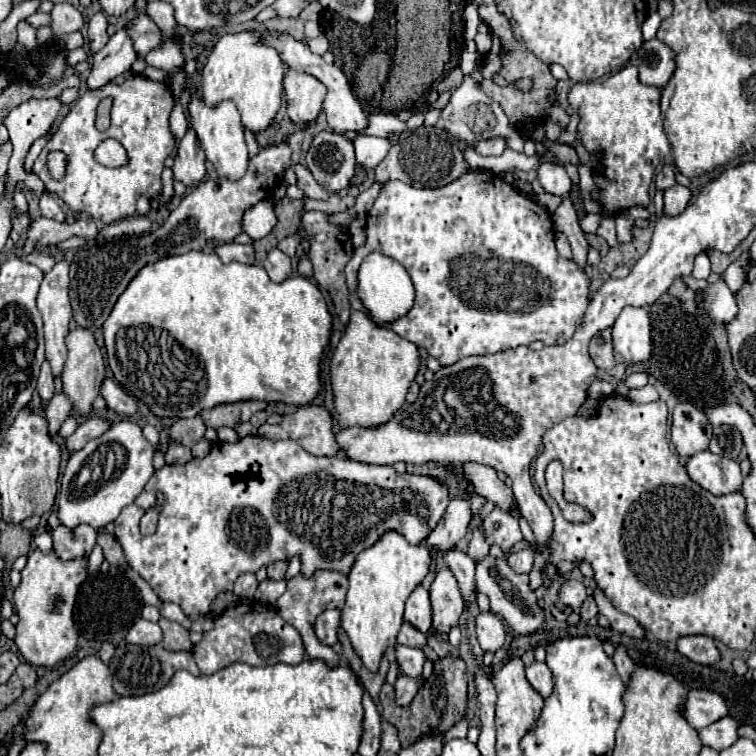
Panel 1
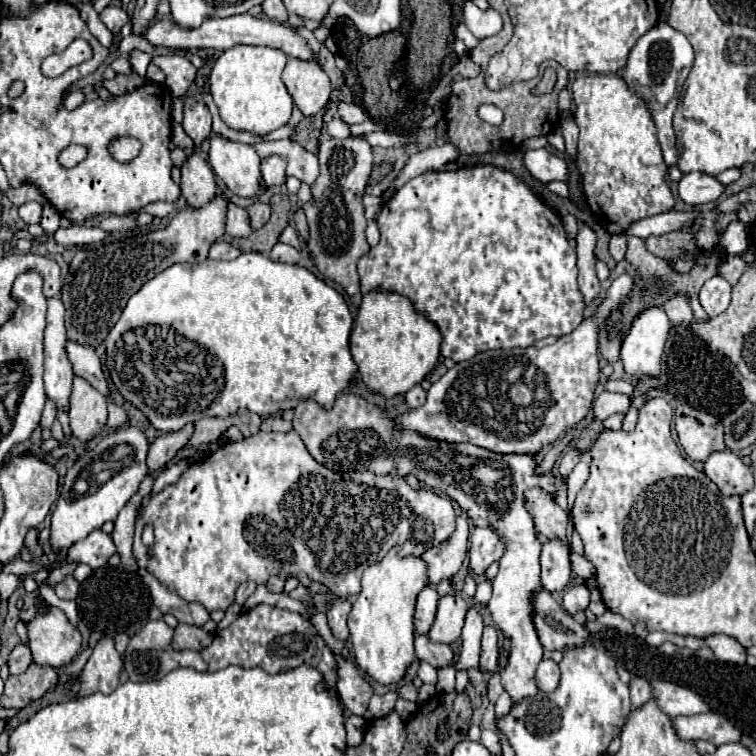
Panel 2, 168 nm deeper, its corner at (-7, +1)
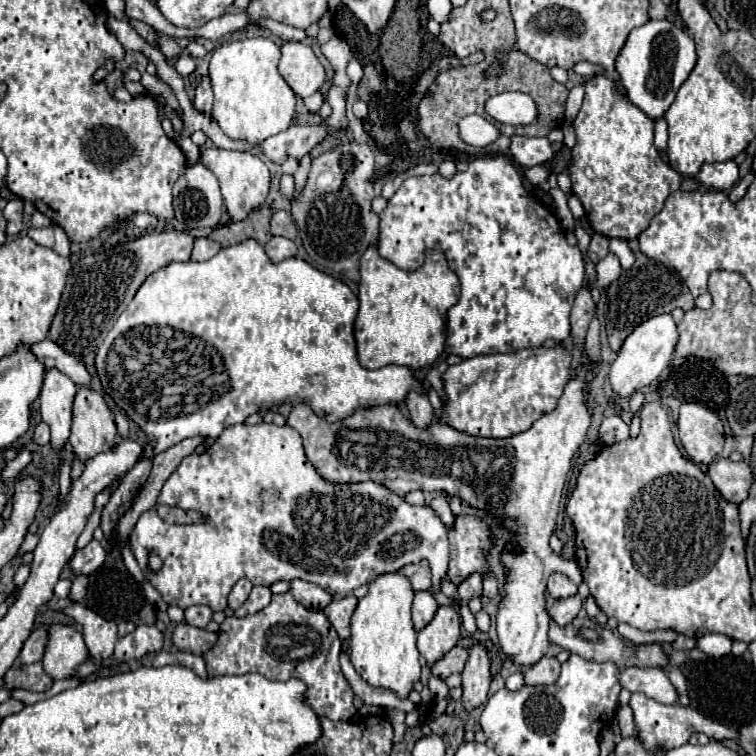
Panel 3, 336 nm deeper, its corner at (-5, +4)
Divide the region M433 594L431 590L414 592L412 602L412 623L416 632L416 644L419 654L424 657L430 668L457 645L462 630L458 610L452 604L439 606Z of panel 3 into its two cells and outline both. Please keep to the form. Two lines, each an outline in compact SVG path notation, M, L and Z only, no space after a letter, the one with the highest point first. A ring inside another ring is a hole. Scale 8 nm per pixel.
M428 591L414 592L412 602L412 623L414 623L415 632L421 631L433 619L435 612L439 609L435 597Z
M450 604L440 606L431 622L416 632L419 654L430 668L457 645L462 630L461 623L458 610Z

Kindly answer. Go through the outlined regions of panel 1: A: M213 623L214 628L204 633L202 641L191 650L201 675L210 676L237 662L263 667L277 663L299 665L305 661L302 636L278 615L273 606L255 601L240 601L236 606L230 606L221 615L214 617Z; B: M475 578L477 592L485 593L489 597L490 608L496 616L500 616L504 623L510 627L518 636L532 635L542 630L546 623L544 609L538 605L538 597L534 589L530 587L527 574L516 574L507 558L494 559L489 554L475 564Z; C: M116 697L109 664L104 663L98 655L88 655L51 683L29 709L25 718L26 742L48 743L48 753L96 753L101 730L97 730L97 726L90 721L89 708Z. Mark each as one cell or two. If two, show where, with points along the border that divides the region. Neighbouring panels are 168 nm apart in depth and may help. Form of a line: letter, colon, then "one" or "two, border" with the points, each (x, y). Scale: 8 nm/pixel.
A: one
B: one
C: one

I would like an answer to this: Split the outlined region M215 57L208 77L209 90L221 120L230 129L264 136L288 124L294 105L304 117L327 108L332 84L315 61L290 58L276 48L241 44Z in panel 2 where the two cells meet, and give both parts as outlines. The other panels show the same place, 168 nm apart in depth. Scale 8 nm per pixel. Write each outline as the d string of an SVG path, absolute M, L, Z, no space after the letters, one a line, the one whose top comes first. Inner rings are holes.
M236 44L215 57L209 90L221 120L230 129L264 136L288 124L294 103L282 80L287 54L276 48Z
M288 57L282 72L283 84L294 105L304 117L315 116L327 108L332 84L325 71L315 61Z

